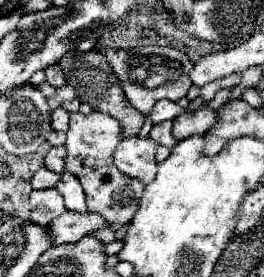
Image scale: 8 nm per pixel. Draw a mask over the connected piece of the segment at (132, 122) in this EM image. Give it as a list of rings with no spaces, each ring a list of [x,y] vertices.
[[[73,50],[73,52],[65,54],[65,58],[61,58],[59,66],[61,66],[63,74],[65,74],[67,84],[71,84],[75,88],[75,94],[77,94],[77,98],[81,102],[89,104],[97,112],[103,112],[103,114],[109,114],[109,116],[117,118],[121,122],[121,128],[125,130],[125,138],[139,134],[145,116],[137,114],[137,110],[133,110],[133,106],[127,102],[127,98],[123,94],[123,88],[117,82],[117,76],[109,68],[109,62],[107,62],[107,58],[103,58],[101,52],[95,52],[95,50],[79,52],[79,50]]]

